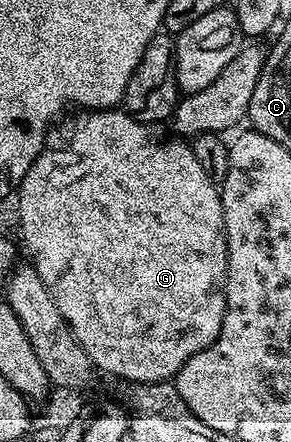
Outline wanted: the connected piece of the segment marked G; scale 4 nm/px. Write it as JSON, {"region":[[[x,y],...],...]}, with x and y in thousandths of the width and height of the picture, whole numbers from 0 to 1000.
{"region":[[[402,242],[265,251],[254,258],[254,265],[227,262],[165,294],[151,337],[120,360],[120,369],[107,369],[93,396],[79,396],[55,430],[58,491],[72,498],[69,552],[79,563],[86,552],[113,611],[127,615],[134,631],[148,631],[175,676],[189,676],[216,722],[237,733],[237,747],[344,842],[351,835],[388,853],[419,853],[423,860],[443,862],[440,867],[522,871],[577,864],[605,855],[608,842],[629,830],[629,821],[643,821],[643,812],[698,794],[739,769],[766,731],[766,629],[787,570],[773,548],[773,489],[749,421],[718,403],[711,387],[698,387],[684,360],[670,360],[660,326],[608,305],[577,310],[553,294],[564,290],[550,281],[467,274],[454,260]]]}

